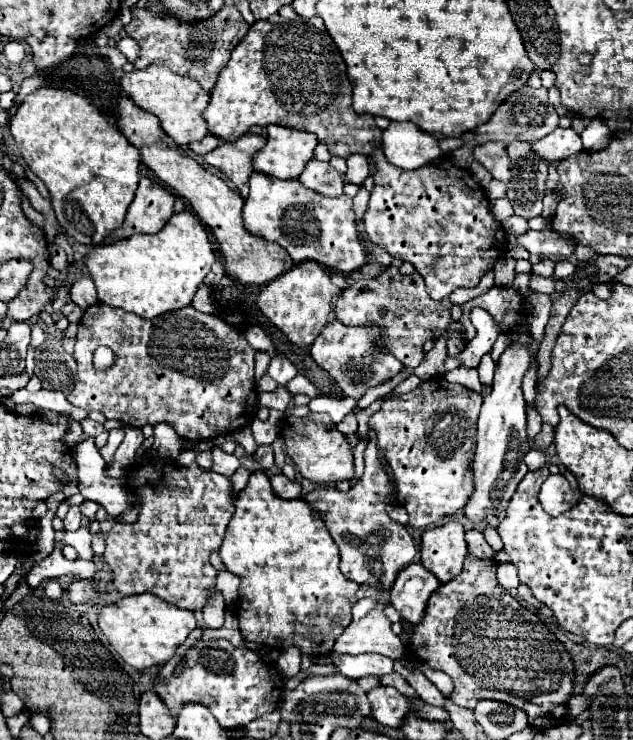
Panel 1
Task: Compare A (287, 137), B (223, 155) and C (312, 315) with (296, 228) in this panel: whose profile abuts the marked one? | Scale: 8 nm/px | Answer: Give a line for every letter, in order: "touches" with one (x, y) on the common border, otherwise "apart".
A: touches (275, 176)
B: touches (248, 184)
C: touches (315, 261)

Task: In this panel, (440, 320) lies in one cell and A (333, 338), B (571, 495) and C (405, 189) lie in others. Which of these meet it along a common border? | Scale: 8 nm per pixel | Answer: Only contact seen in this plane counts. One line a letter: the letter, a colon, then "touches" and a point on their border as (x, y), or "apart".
A: touches (389, 352)
B: apart
C: touches (426, 289)

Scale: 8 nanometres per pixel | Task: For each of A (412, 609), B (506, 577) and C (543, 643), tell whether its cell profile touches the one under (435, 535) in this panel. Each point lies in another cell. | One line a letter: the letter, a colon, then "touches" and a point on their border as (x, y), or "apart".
A: touches (428, 570)
B: apart
C: touches (458, 573)

